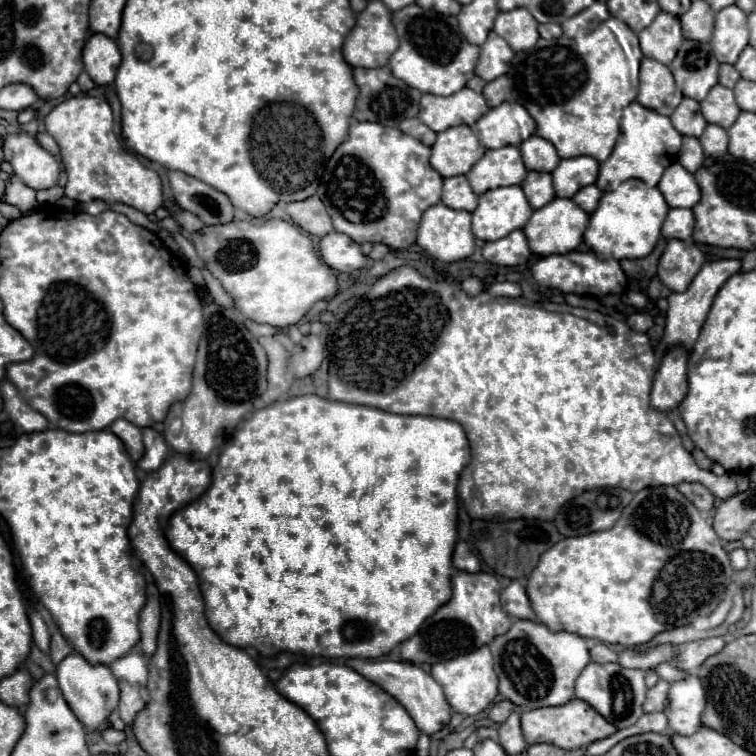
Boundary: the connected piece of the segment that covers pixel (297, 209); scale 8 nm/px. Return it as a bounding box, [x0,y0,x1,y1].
[286,195,334,237]

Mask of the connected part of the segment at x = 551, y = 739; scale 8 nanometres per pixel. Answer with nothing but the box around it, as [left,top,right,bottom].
[520,699,616,749]

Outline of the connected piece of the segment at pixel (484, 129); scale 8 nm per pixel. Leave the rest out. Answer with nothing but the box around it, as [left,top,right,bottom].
[476,101,536,149]

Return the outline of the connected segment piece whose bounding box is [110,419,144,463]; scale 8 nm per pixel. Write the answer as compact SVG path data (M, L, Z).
M126 419L114 421L114 425L110 427L110 431L122 439L122 443L126 445L128 455L132 457L134 463L138 463L138 461L142 459L142 453L144 453L142 431L140 431L136 425L132 425L130 421L126 421Z

